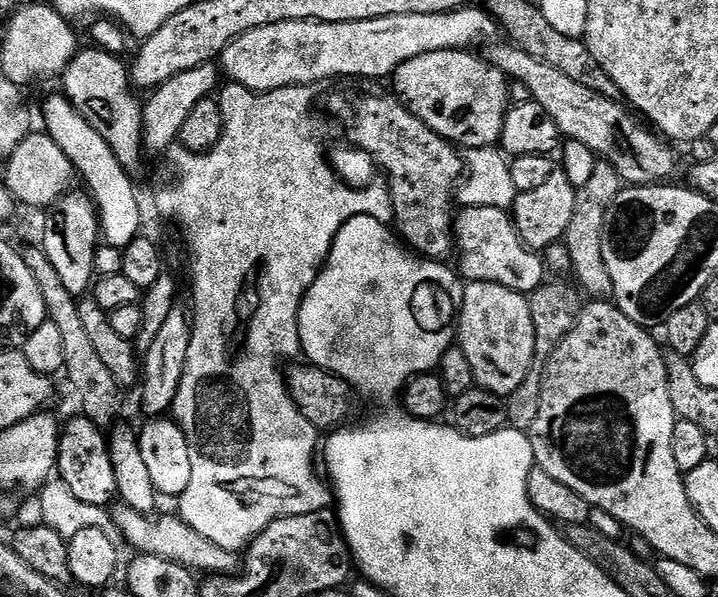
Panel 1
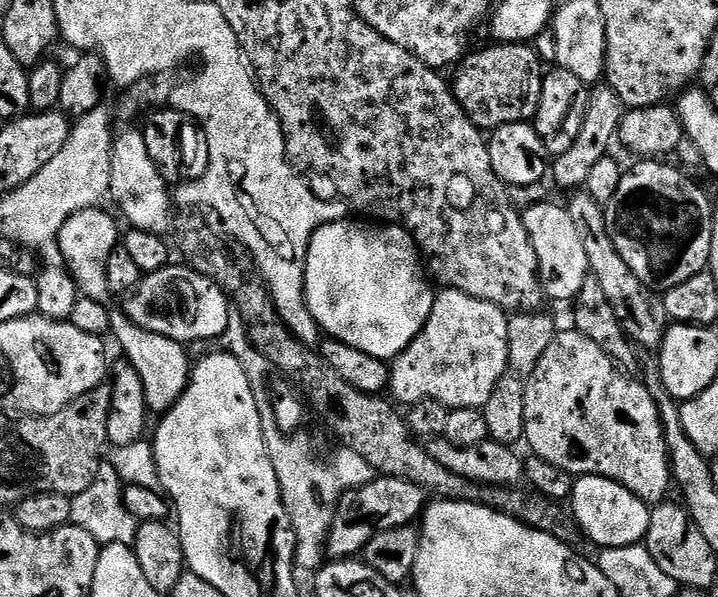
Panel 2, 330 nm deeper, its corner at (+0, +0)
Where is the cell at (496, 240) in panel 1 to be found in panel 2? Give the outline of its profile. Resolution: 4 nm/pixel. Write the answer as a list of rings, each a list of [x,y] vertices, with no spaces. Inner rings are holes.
[[[553,202],[535,204],[523,209],[522,219],[526,234],[530,238],[530,246],[534,246],[534,254],[538,260],[540,286],[545,297],[551,300],[575,301],[580,295],[582,286],[590,278],[586,250],[582,246],[582,238],[574,230],[574,222],[570,222],[567,207],[560,208]]]

